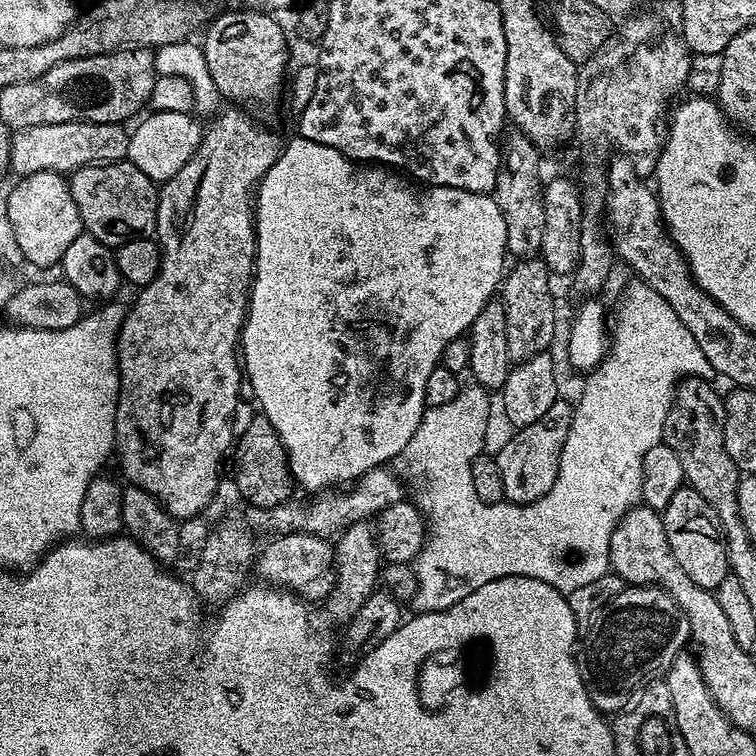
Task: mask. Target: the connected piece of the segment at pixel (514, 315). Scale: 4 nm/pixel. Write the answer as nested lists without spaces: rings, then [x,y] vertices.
[[[520,258],[515,263],[513,268],[511,265],[507,269],[502,280],[502,303],[506,314],[506,342],[510,342],[510,358],[514,362],[519,362],[551,349],[552,339],[556,336],[556,308],[552,305],[552,288],[548,285],[550,273],[543,259]]]

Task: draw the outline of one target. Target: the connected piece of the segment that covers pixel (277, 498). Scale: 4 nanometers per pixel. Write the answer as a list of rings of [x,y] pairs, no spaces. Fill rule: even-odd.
[[[257,413],[256,417],[247,424],[241,436],[239,433],[234,444],[233,458],[232,477],[238,484],[243,501],[249,507],[277,508],[291,499],[294,481],[288,469],[288,456],[285,454],[280,436],[273,430],[263,413]]]

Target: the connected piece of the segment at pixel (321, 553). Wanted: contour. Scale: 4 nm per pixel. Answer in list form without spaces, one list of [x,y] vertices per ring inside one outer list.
[[[285,532],[271,537],[265,548],[259,549],[254,560],[254,572],[261,576],[261,581],[269,585],[296,593],[305,601],[323,601],[331,596],[336,585],[336,550],[325,537],[306,534],[305,532]]]

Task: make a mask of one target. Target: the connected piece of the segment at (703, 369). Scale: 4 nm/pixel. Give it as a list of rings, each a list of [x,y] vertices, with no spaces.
[[[636,278],[633,281],[633,284],[625,290],[624,297],[621,298],[620,305],[616,308],[616,325],[613,328],[611,325],[610,328],[608,351],[604,359],[600,361],[600,365],[591,369],[589,376],[592,377],[589,378],[588,385],[585,386],[584,393],[580,396],[580,401],[575,401],[572,421],[570,422],[570,434],[566,434],[564,452],[560,456],[558,478],[554,478],[554,486],[550,486],[547,494],[535,500],[533,504],[510,504],[507,502],[487,504],[482,502],[482,498],[478,498],[478,494],[474,494],[474,482],[470,478],[470,466],[474,462],[474,458],[485,451],[484,439],[486,438],[489,404],[489,393],[485,389],[479,386],[471,386],[472,388],[468,388],[468,386],[461,387],[458,398],[454,398],[454,402],[446,402],[446,406],[428,408],[425,411],[424,416],[420,419],[420,425],[414,434],[414,438],[410,438],[410,442],[406,442],[406,446],[400,451],[398,457],[398,464],[404,467],[405,473],[403,472],[403,475],[409,481],[412,479],[416,483],[417,492],[414,503],[423,512],[428,526],[428,539],[425,540],[423,550],[418,553],[414,561],[414,569],[417,574],[417,594],[414,599],[414,606],[416,606],[415,611],[417,613],[445,612],[450,606],[462,602],[462,598],[466,598],[466,594],[474,594],[474,590],[479,590],[481,586],[486,586],[486,582],[494,582],[498,578],[506,578],[507,576],[538,578],[542,582],[554,586],[560,592],[567,594],[578,590],[578,586],[586,586],[589,582],[602,578],[610,570],[608,563],[610,538],[614,534],[617,522],[631,508],[635,508],[641,503],[642,458],[646,458],[646,450],[650,450],[650,446],[661,443],[666,414],[670,410],[672,399],[676,397],[678,381],[689,376],[698,376],[700,379],[709,382],[717,379],[714,366],[710,366],[710,362],[706,362],[706,354],[702,354],[698,342],[694,342],[694,334],[690,334],[690,330],[686,330],[686,326],[682,326],[678,314],[674,314],[674,310],[670,310],[670,302],[666,302],[666,298],[662,298],[662,294],[658,294],[643,280]]]

